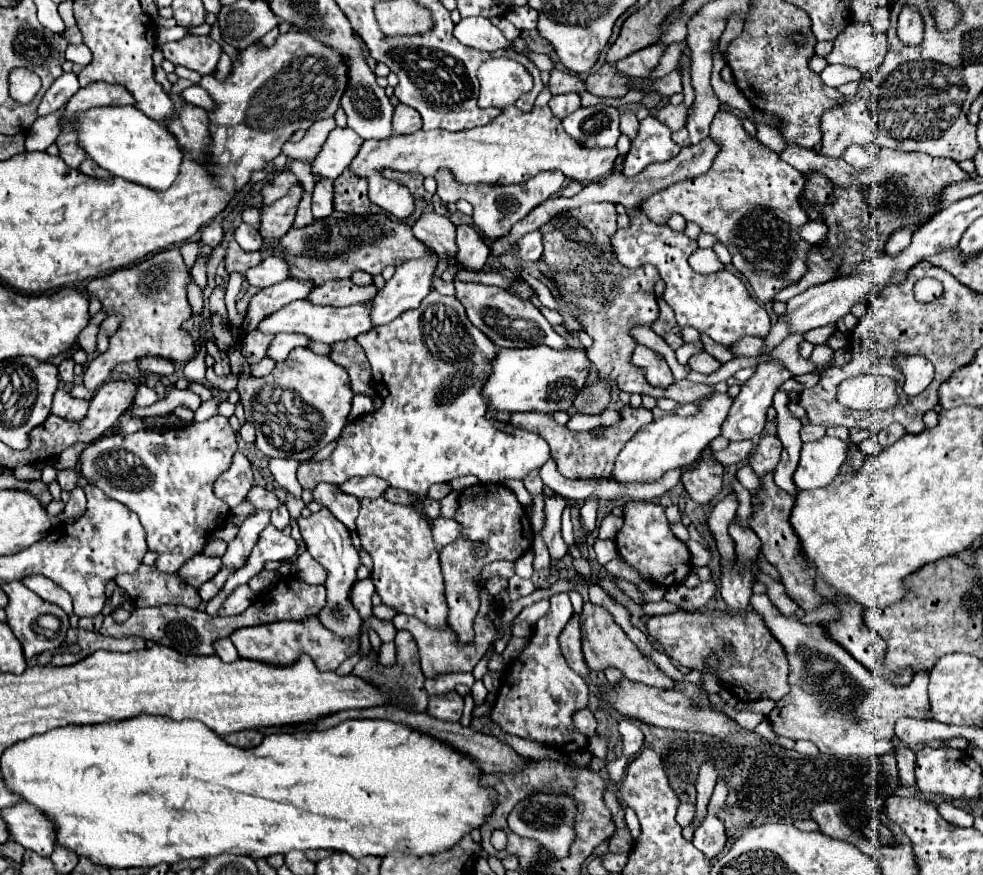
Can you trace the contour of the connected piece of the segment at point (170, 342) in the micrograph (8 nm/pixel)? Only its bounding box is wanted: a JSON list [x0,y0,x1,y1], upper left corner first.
[84,248,196,392]

